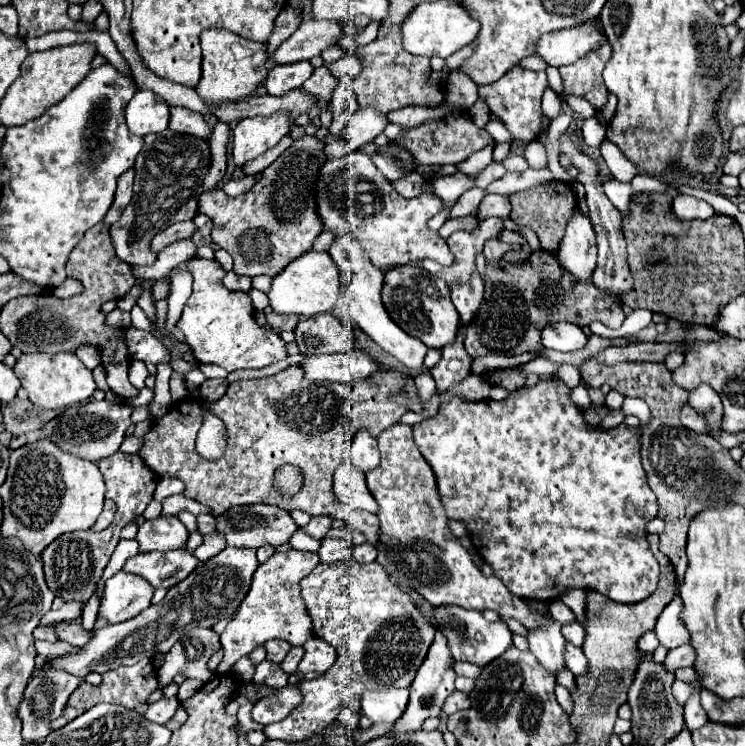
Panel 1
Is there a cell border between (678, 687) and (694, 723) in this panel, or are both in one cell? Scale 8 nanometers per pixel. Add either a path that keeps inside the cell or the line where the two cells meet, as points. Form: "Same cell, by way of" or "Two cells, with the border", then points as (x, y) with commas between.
Two cells, with the border (683, 706), (686, 704), (686, 701), (688, 700), (688, 697), (690, 697), (694, 687)

